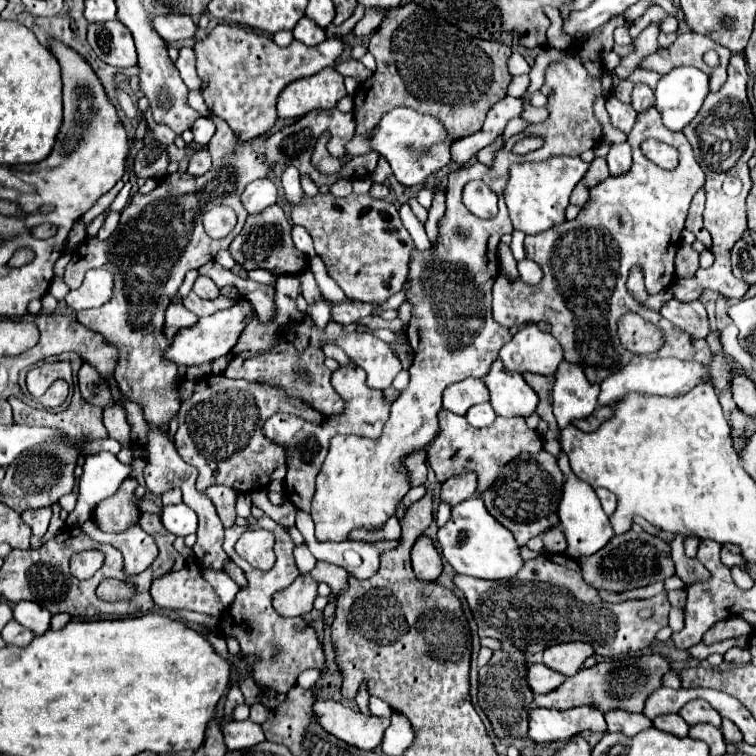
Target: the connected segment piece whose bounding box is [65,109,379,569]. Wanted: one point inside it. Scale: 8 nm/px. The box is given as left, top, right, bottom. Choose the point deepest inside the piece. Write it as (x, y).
(160, 237)

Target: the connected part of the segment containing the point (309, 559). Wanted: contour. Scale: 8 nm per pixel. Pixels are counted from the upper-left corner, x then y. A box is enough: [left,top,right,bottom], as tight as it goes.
[295,543,317,573]

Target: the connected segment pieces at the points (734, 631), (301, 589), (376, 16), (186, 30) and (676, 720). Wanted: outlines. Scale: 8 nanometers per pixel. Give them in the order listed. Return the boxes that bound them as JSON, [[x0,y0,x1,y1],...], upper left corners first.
[[703,617,751,645],[273,575,317,617],[353,11,387,37],[153,17,197,43],[653,715,689,737]]

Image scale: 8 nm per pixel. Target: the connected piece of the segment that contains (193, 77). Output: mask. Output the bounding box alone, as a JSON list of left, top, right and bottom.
[175,47,199,89]

